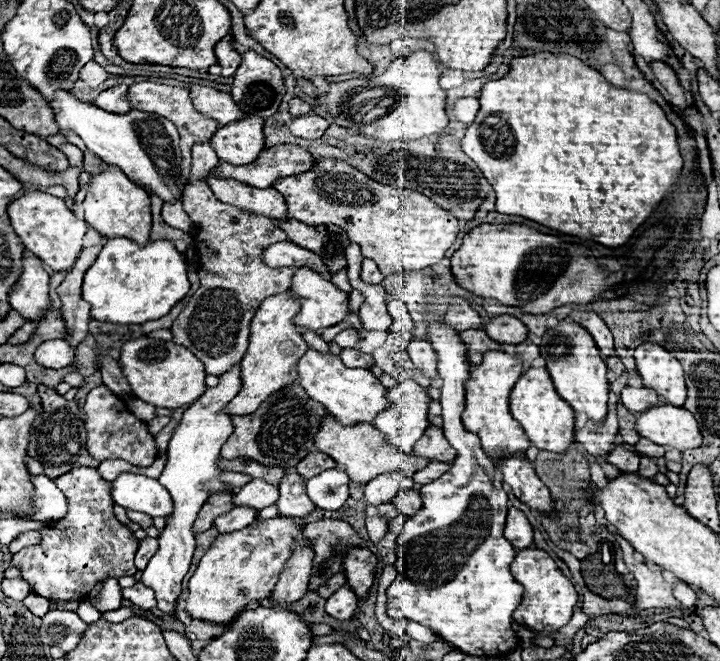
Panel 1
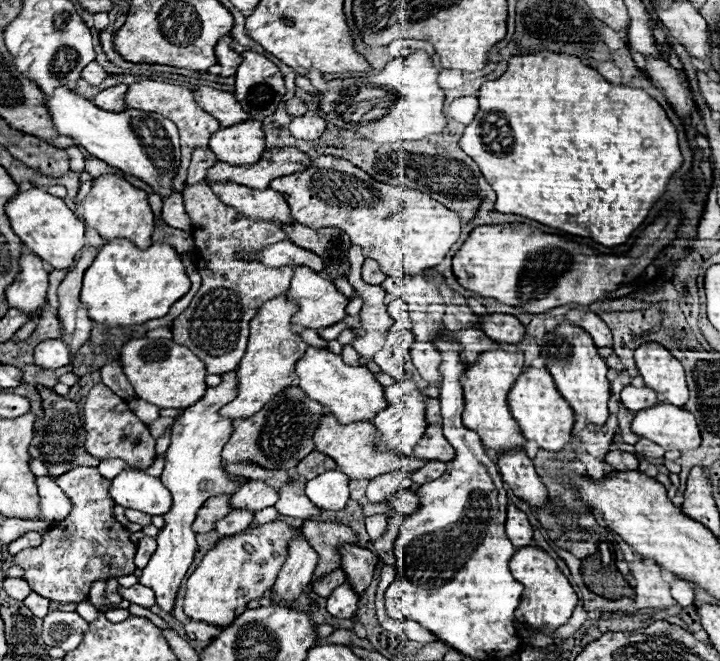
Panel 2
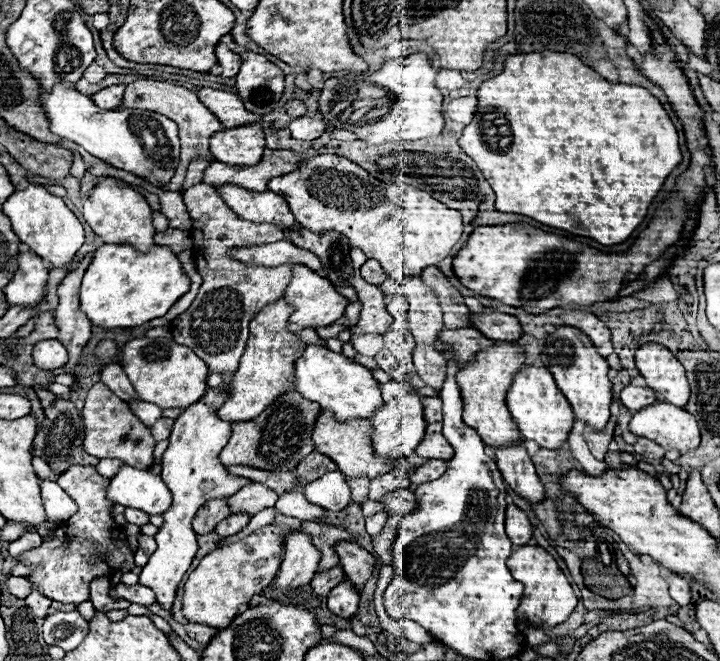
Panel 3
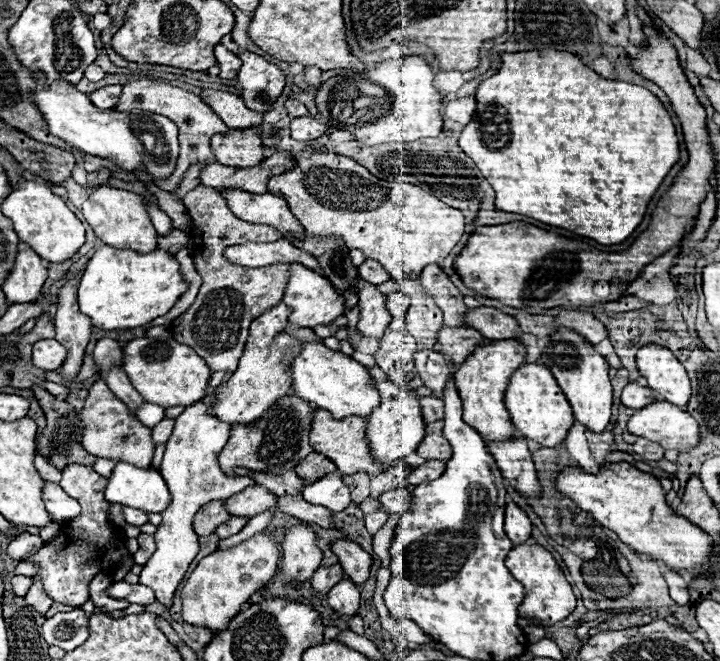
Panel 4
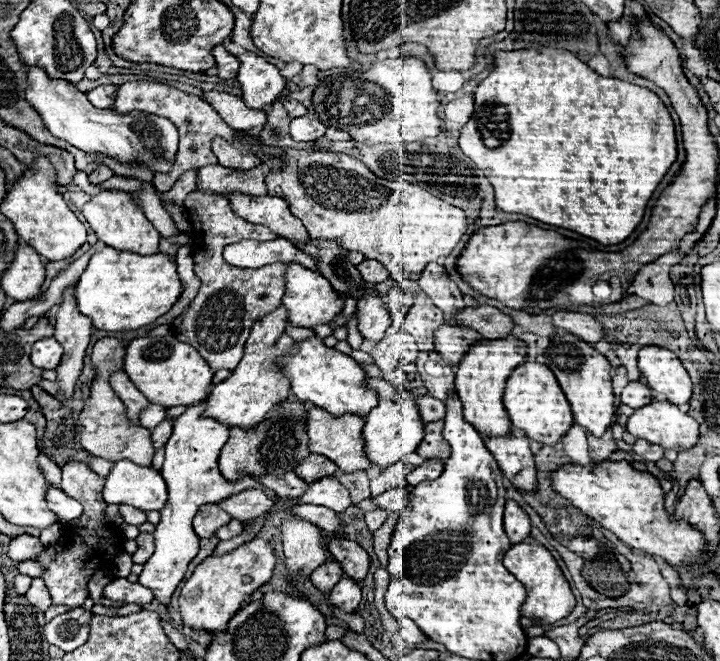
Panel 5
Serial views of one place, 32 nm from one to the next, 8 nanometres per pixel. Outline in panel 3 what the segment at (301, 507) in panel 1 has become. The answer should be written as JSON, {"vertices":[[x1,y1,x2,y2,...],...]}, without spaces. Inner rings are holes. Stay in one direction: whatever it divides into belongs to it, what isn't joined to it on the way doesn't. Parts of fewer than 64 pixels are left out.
{"vertices":[[298,486,292,492,284,492,276,502,276,510,280,514,294,516,294,518,300,518,300,520,326,524,326,520,324,520,326,510,320,508,320,506,310,504,308,500,304,500,304,486]]}

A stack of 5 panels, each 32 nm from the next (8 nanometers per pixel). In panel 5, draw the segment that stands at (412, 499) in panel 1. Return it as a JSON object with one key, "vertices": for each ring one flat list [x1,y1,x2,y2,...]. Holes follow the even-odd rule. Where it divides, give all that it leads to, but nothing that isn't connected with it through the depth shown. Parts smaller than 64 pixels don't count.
{"vertices":[[400,486,400,488,392,488,392,490,386,490,378,496,372,498,372,502,380,508,380,510,386,510,386,512,396,512,400,514,406,504,408,504,408,488,406,486]]}

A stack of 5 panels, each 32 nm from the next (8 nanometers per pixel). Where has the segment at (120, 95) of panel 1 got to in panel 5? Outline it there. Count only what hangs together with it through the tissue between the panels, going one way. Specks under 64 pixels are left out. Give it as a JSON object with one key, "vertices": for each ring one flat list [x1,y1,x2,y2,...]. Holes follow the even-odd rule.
{"vertices":[[98,86,98,88,88,90,86,96,92,104,96,104,96,108,110,108,114,94,116,94,116,88,118,86]]}

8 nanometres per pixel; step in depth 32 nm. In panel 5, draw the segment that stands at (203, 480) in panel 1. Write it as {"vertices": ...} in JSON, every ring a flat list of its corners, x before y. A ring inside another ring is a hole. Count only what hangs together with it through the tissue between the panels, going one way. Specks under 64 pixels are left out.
{"vertices":[[204,402,200,406,190,406,182,416,178,416,174,420,174,432,164,446,166,458,162,466,162,476,168,486,168,502,160,510,160,522,156,524,156,530,154,530,156,552,144,564,144,570,138,580,142,586,150,588,154,592,154,598,162,604,170,602,172,592,184,578,186,566,198,554,198,536,192,530,192,518,202,504,220,502,247,488,259,488,272,499,277,498,272,490,256,480,240,480,236,484,224,480,224,476,218,470,218,456,224,444,228,442,228,426,218,424,216,420,204,420,200,416,202,410,204,410]]}

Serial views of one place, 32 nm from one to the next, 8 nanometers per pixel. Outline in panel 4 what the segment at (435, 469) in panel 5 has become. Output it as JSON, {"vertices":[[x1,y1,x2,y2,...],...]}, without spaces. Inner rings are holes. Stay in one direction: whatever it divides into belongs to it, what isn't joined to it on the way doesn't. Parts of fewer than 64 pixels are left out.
{"vertices":[[426,460,422,466,414,468,408,476,408,482,412,486,418,486,422,482,428,482,428,480,436,480,438,476,442,476,446,464,442,460]]}

